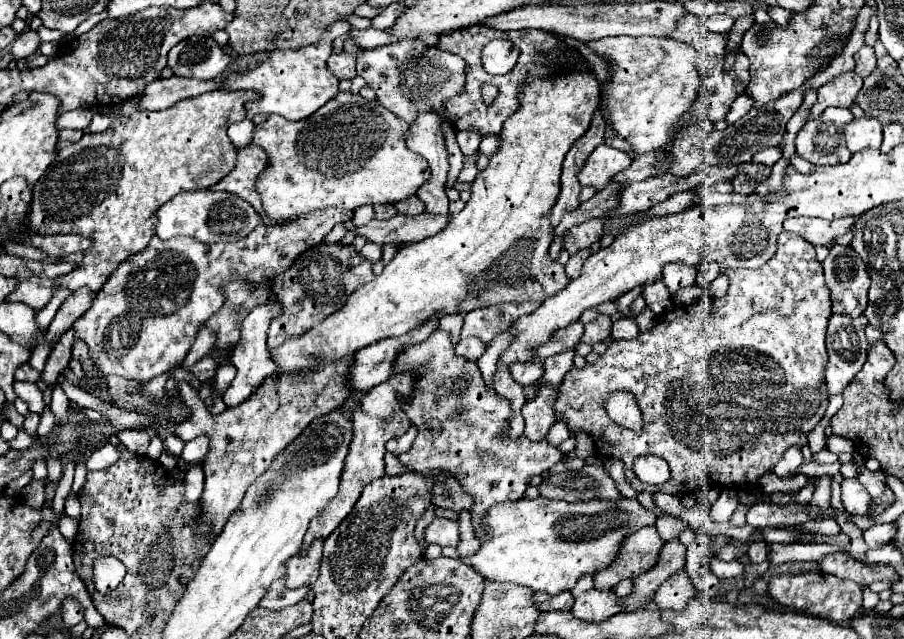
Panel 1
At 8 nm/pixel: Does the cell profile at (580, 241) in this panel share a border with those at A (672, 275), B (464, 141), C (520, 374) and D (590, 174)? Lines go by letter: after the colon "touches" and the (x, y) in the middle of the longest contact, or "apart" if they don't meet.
A: apart
B: apart
C: apart
D: apart

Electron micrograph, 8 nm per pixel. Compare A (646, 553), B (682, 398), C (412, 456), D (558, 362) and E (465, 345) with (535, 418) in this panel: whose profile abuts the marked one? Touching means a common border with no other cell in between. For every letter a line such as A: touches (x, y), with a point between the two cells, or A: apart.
A: apart
B: touches (554, 403)
C: touches (532, 439)
D: touches (548, 384)
E: apart

